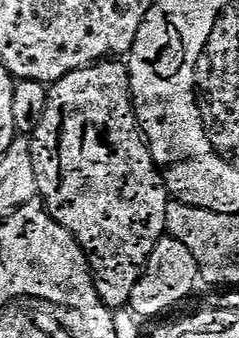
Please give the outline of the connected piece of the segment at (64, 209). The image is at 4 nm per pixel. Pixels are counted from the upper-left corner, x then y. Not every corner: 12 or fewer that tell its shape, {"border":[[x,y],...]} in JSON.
{"border":[[127,66],[48,87],[44,210],[127,308],[170,192]]}

